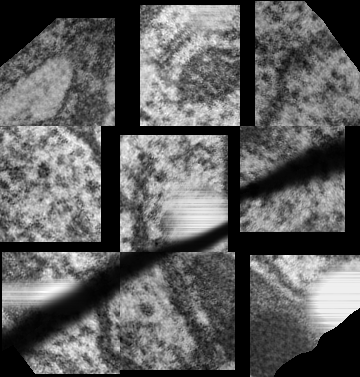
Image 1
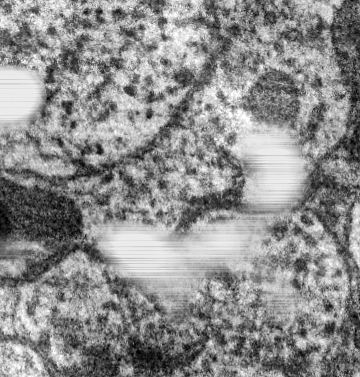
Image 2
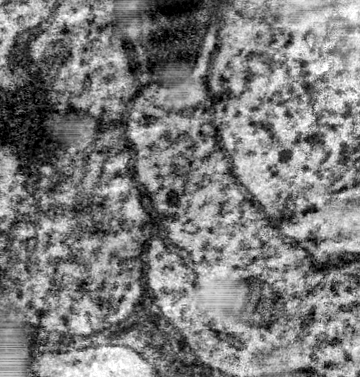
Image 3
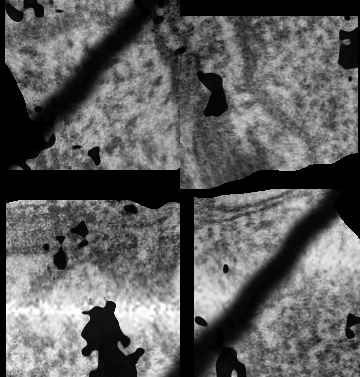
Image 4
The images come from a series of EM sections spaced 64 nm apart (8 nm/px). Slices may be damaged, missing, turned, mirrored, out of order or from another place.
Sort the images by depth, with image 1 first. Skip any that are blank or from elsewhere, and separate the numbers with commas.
1, 3, 2, 4

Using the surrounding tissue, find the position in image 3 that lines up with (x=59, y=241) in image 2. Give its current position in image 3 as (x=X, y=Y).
(x=149, y=60)

